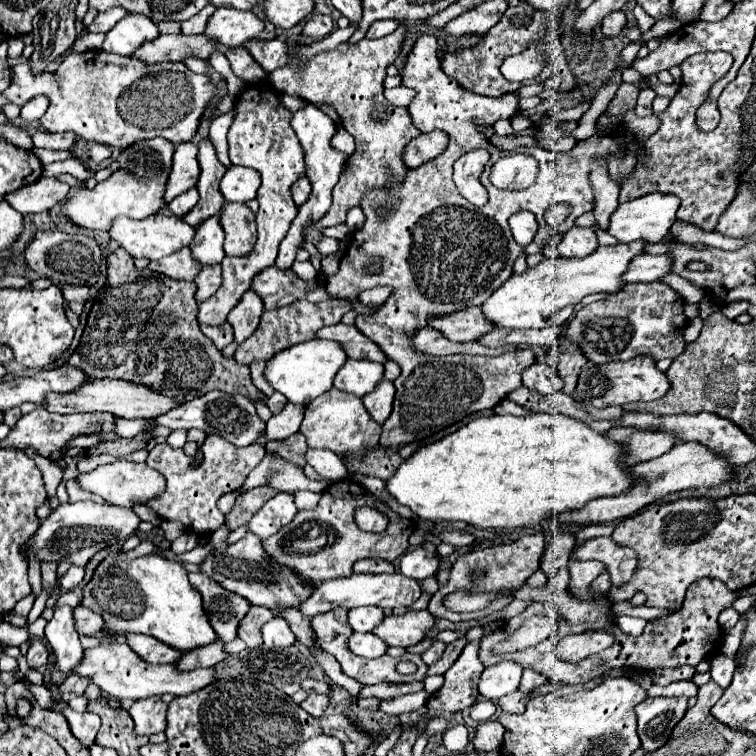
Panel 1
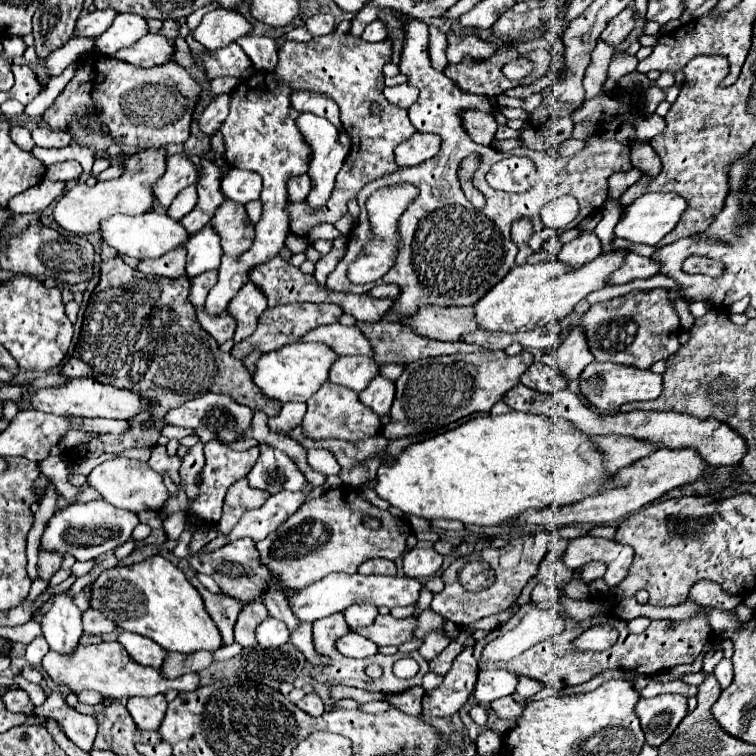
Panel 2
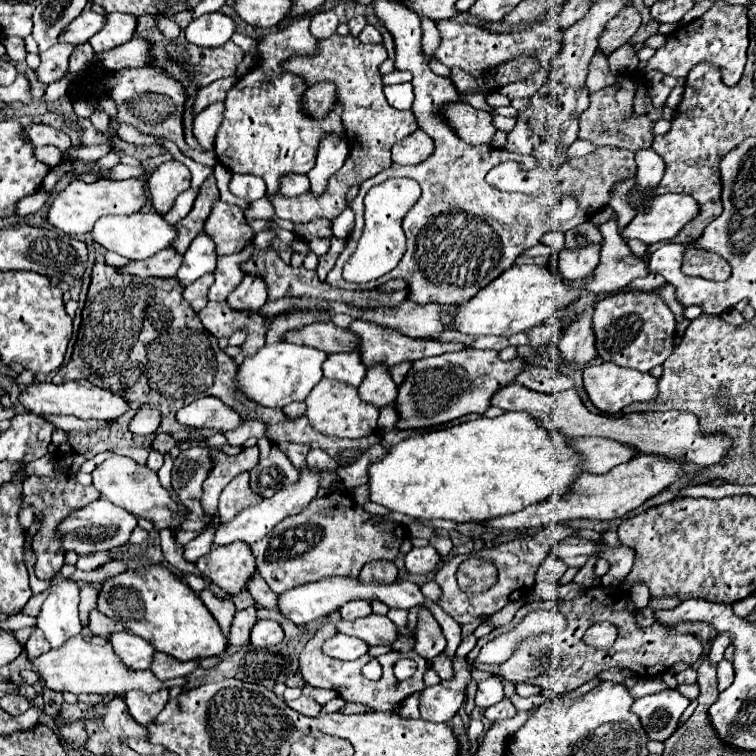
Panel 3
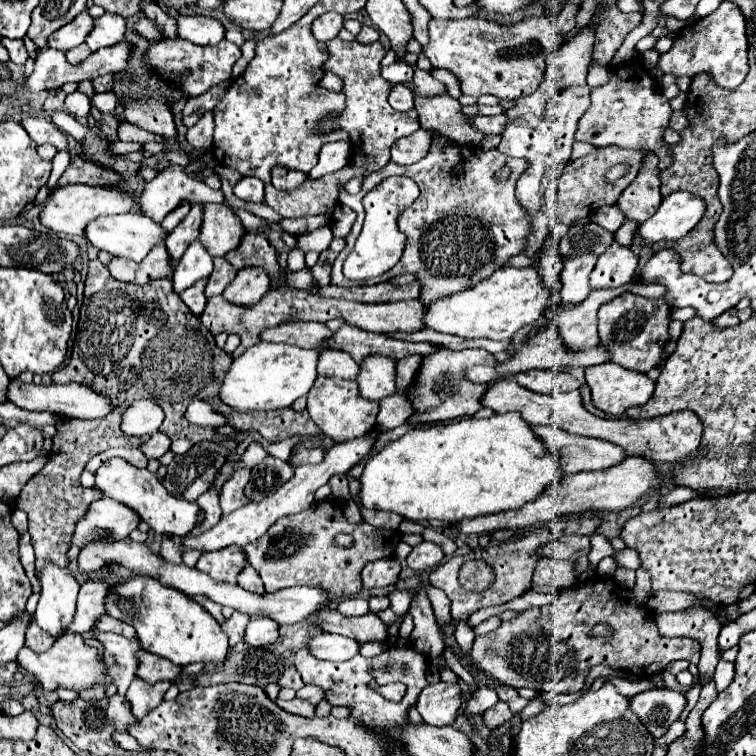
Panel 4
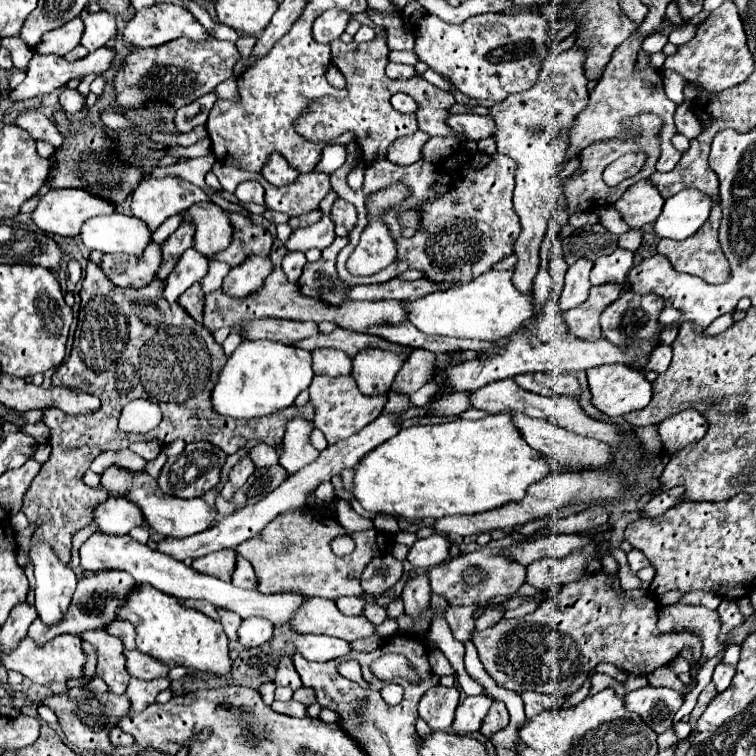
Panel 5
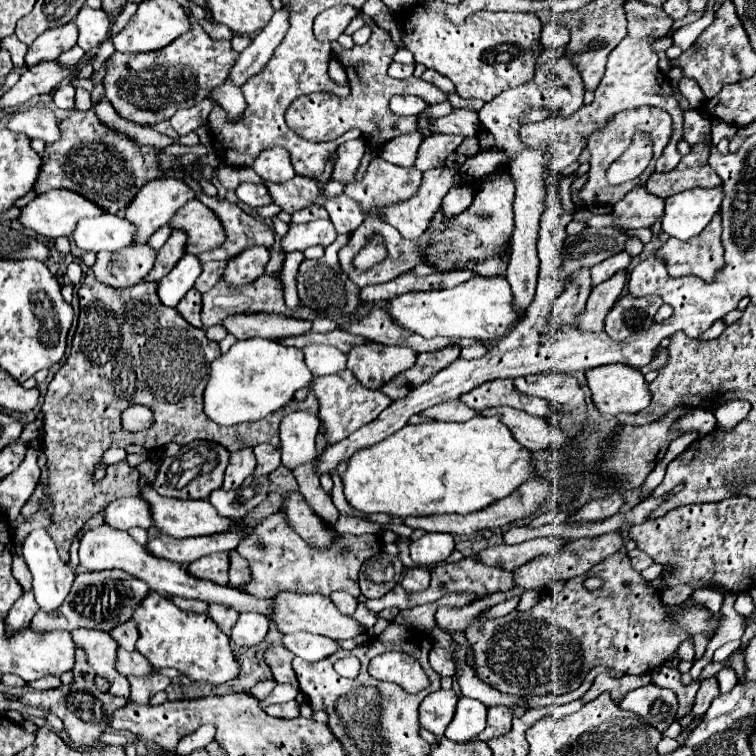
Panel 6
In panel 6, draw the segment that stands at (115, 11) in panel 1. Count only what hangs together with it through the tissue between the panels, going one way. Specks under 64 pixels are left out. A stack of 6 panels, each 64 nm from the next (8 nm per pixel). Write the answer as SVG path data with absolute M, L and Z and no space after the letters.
M68 22L54 30L46 30L30 44L28 54L26 54L26 64L34 66L40 60L56 60L62 52L70 50L72 46L76 46L76 24L74 22Z

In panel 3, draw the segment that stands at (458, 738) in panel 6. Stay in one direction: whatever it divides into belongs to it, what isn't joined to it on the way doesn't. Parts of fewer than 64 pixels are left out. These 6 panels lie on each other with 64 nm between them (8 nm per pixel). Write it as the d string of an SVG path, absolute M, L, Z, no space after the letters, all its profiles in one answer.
M490 676L482 682L478 682L478 690L476 690L476 704L482 708L488 708L496 702L500 702L504 698L504 680L502 676Z

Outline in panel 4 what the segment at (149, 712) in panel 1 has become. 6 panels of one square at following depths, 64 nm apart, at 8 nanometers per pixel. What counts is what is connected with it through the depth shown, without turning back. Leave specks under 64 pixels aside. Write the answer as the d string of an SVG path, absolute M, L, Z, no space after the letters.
M134 680L126 692L126 700L132 706L132 714L142 720L152 708L164 702L164 694L170 688L170 682L156 682L144 684L142 680Z

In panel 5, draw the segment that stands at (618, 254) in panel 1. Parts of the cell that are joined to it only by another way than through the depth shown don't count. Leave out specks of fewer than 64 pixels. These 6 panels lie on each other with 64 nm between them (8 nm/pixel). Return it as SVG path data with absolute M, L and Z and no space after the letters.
M490 270L476 280L462 284L460 288L450 288L444 292L432 292L424 298L408 302L410 322L424 334L456 336L456 338L478 338L488 342L498 342L510 338L522 324L536 316L534 312L534 292L524 296L512 284L514 270Z

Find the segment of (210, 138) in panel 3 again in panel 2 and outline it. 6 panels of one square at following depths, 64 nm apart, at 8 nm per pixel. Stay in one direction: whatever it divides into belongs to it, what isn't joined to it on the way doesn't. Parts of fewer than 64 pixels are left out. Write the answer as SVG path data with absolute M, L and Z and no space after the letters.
M220 94L218 98L214 98L210 102L210 106L204 110L204 114L200 116L200 130L206 132L208 136L212 132L218 130L218 126L226 120L228 116L228 100L230 100L230 94Z

